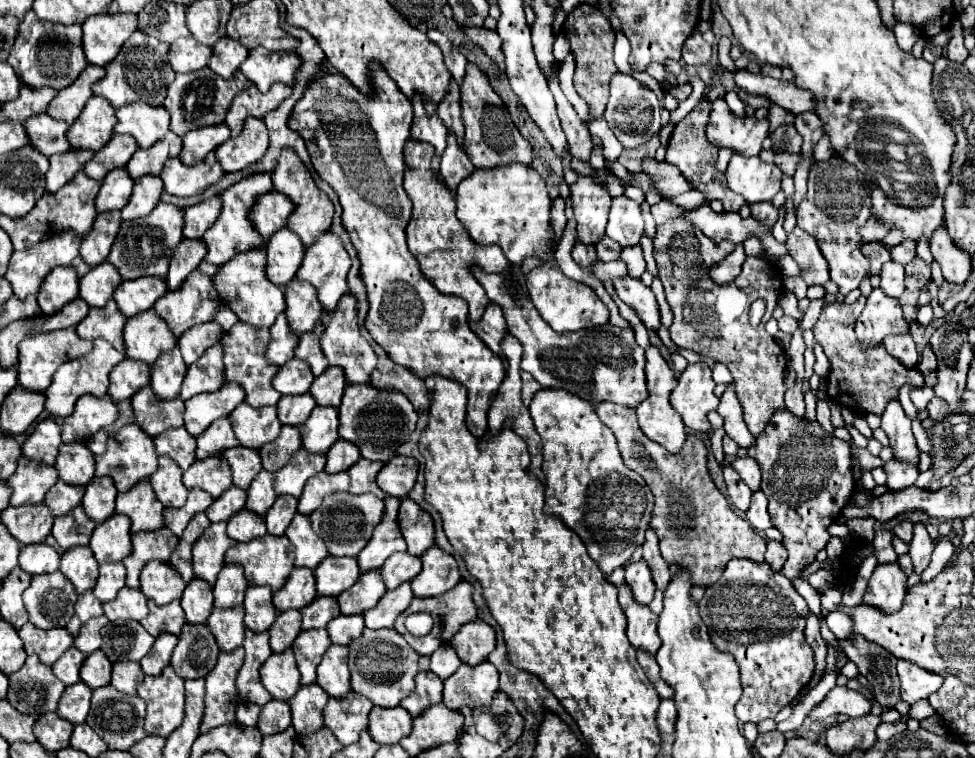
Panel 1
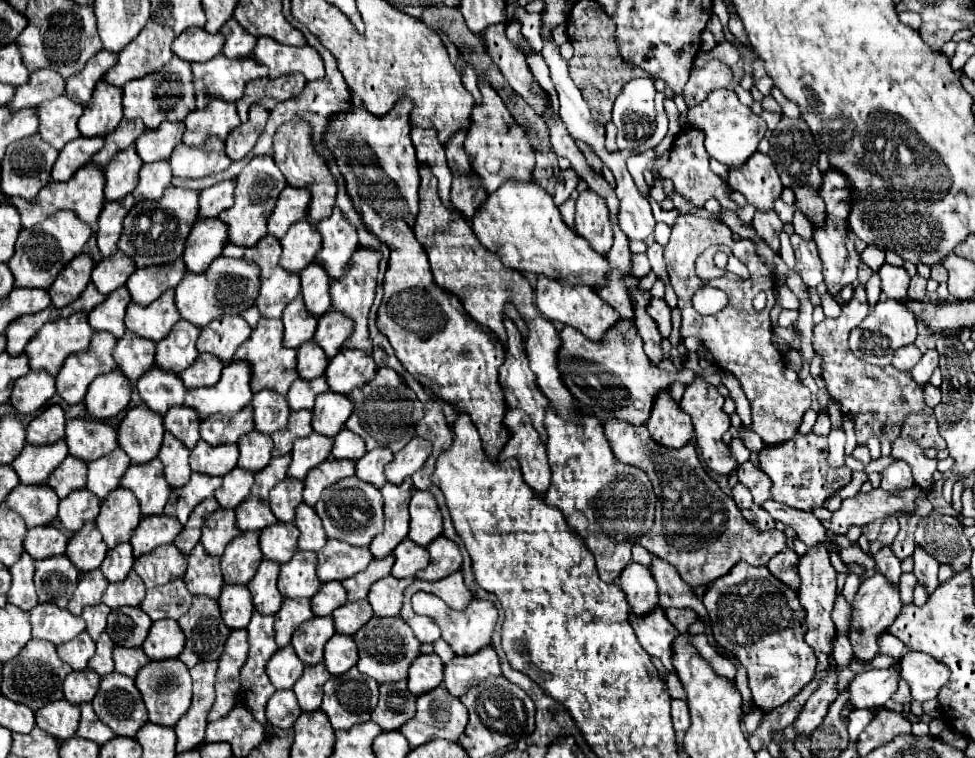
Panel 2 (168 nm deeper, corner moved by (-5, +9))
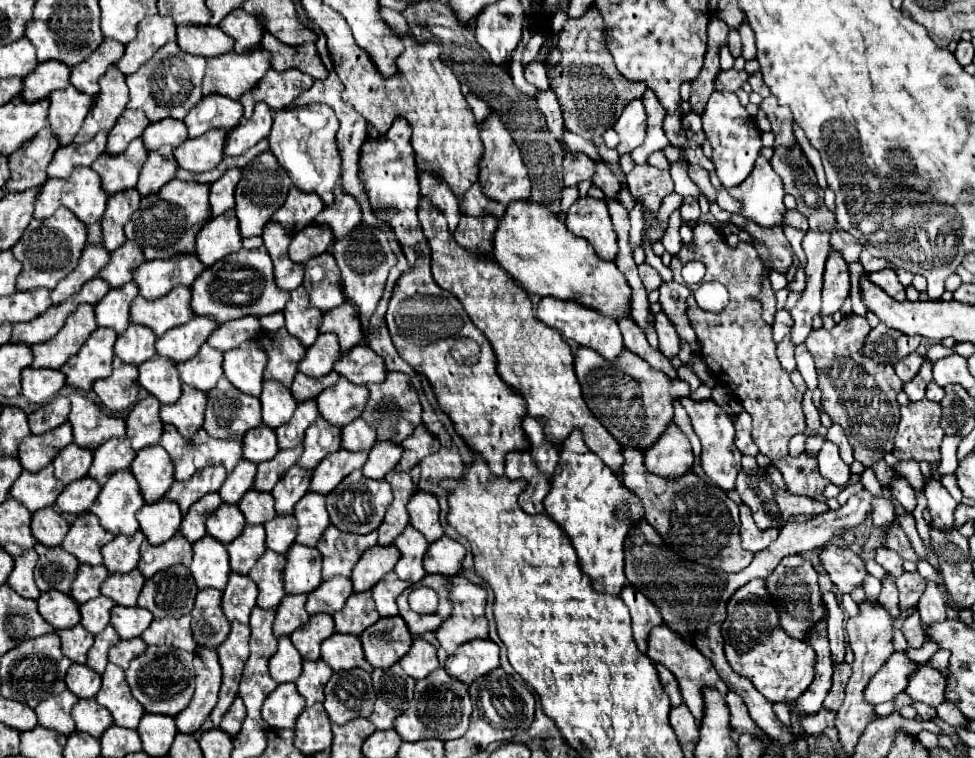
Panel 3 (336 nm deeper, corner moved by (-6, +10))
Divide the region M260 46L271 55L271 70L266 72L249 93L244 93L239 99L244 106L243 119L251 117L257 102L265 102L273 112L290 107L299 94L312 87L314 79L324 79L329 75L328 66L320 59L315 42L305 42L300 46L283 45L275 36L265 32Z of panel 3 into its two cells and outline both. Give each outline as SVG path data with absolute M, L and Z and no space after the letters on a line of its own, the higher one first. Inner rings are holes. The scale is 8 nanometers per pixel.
M265 32L260 46L268 50L271 69L276 72L297 69L315 79L324 79L329 75L328 66L320 59L315 42L305 42L300 46L283 45L275 36Z
M273 69L268 70L266 75L261 78L261 81L257 82L257 85L253 86L253 89L251 89L249 93L244 93L239 99L240 104L244 106L243 119L251 117L257 102L265 102L273 112L290 107L299 94L302 94L302 92L312 87L314 79L315 78L311 77L309 74L302 73L297 69L290 69L284 72L276 72L276 70Z

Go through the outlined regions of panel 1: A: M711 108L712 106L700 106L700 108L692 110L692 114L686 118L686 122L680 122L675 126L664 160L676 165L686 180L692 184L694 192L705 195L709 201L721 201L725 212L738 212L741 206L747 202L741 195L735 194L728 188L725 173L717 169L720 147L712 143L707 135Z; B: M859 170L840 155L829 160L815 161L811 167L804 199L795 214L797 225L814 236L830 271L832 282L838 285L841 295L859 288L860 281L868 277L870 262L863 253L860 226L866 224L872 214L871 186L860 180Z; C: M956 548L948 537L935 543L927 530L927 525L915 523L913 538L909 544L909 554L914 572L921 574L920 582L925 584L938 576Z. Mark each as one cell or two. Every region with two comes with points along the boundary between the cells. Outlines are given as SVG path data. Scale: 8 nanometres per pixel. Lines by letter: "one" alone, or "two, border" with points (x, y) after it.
A: one
B: one
C: two, border (937, 543), (931, 552), (928, 565), (921, 573)

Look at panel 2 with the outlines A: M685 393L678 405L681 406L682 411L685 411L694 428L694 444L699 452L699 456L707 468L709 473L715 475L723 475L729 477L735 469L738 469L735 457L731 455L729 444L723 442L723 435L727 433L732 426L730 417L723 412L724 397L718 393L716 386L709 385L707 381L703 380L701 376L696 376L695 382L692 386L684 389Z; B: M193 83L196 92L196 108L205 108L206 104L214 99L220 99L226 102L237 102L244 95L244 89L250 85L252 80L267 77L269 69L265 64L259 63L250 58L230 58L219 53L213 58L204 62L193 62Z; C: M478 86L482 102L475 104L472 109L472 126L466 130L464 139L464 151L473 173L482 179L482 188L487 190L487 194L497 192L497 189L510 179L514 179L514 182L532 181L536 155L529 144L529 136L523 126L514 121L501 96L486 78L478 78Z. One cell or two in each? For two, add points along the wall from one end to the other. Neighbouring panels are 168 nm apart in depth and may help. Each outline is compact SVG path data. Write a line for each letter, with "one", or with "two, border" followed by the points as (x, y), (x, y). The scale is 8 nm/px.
A: one
B: one
C: one

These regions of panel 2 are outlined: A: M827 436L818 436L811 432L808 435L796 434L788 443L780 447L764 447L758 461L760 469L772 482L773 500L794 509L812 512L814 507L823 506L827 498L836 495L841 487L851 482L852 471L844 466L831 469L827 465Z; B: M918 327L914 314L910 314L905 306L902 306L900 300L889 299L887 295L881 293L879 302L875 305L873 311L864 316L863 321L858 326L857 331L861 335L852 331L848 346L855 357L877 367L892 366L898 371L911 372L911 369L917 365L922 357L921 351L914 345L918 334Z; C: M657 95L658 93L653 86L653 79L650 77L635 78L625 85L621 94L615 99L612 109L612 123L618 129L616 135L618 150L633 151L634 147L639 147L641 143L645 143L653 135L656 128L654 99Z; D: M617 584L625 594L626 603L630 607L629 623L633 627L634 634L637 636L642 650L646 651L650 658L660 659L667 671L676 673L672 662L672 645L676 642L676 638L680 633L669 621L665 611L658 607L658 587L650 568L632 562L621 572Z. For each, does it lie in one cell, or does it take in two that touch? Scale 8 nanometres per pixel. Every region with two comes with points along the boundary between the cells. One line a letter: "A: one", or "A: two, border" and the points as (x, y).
A: one
B: two, border (913, 344), (902, 346), (892, 356), (892, 365)
C: one
D: two, border (657, 607), (642, 617), (630, 612)

